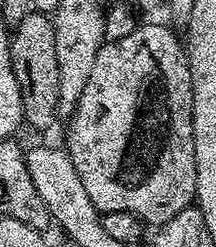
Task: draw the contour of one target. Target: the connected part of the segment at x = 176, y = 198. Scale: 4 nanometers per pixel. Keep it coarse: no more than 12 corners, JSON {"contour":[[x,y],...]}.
{"contour":[[165,25],[106,41],[68,118],[91,203],[160,227],[197,195]]}

